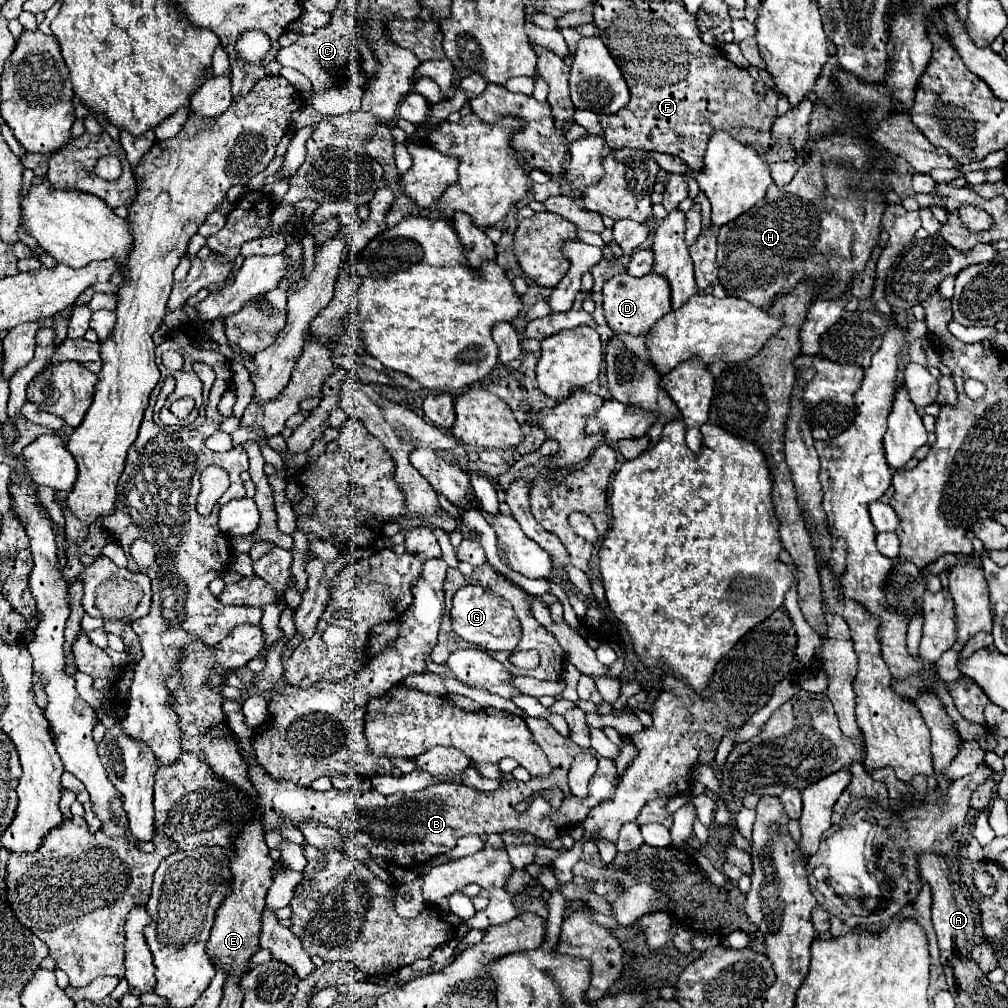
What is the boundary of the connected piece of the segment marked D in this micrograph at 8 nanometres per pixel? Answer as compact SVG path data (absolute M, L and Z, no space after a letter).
M628 273L614 275L608 279L602 287L602 299L604 299L604 315L608 325L614 333L630 333L630 335L646 335L650 327L664 317L668 311L672 311L670 301L670 287L668 281L656 273L648 273L642 279L636 279Z

